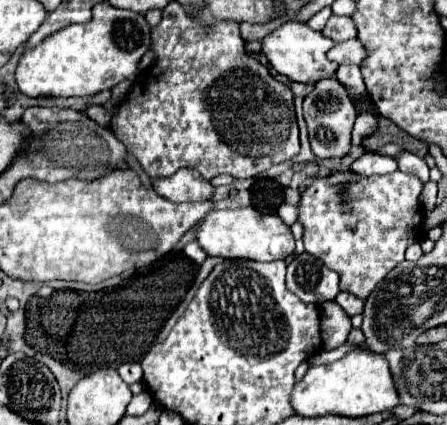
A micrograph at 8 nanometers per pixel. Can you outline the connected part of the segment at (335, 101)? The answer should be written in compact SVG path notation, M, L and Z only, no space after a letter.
M335 78L321 80L315 84L313 92L305 96L303 114L305 114L307 126L309 126L311 148L313 148L313 154L317 158L343 158L349 154L351 130L353 130L353 124L357 118L357 108L351 102L345 88Z

